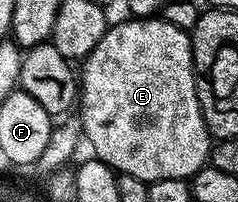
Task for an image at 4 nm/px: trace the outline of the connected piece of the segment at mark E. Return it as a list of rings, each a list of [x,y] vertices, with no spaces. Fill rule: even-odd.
[[[128,18],[122,24],[106,27],[103,38],[99,38],[99,46],[91,50],[89,57],[79,68],[79,119],[84,139],[93,147],[92,155],[106,166],[122,176],[134,176],[146,182],[179,178],[189,180],[200,168],[206,167],[211,151],[209,128],[201,113],[201,103],[197,97],[197,75],[193,73],[193,41],[190,33],[179,30],[179,26],[171,26],[164,18]]]

